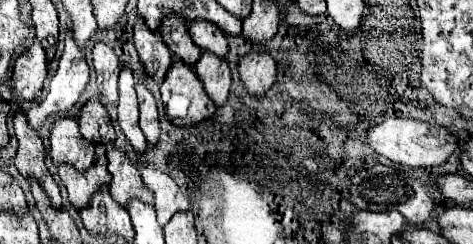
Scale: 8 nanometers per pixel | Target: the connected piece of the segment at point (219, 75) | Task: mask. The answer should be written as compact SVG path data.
M204 51L200 61L196 63L194 71L196 71L198 79L202 81L208 97L214 101L214 105L216 107L224 105L228 99L228 89L230 89L230 67L228 67L226 59Z

